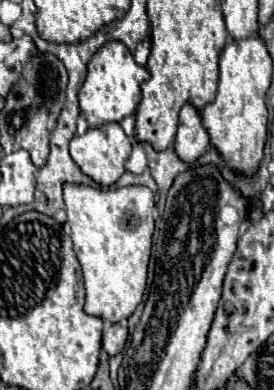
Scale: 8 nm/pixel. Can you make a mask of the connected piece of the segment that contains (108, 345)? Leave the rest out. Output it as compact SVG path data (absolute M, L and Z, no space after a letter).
M104 324L104 338L102 338L102 350L108 352L110 358L122 352L124 344L128 340L128 328L126 324Z

